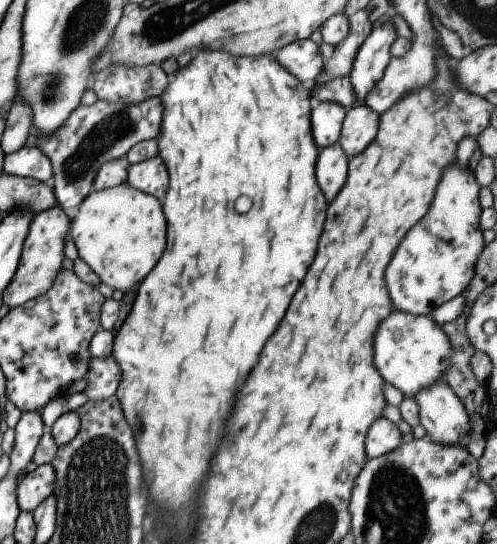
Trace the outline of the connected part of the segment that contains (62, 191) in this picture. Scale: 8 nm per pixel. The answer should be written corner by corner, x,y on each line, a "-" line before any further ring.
159,97
138,105
99,99
92,106
79,105
54,137
42,137
41,130
32,128
27,145
37,147
50,160
53,167
51,185
57,205
69,218
74,216
80,204
94,191
94,180
104,164
125,157
132,146
140,142
157,139
162,113

